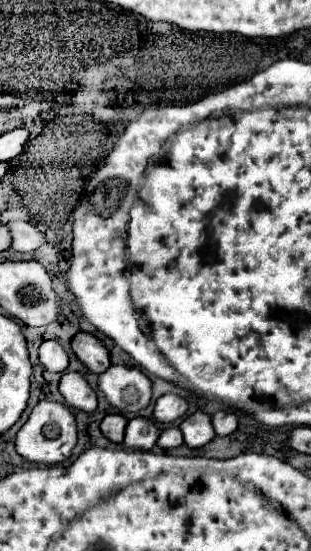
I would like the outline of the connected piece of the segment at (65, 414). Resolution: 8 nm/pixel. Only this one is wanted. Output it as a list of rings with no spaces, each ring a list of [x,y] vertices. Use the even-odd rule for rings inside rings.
[[[40,400],[34,408],[26,424],[16,434],[16,450],[18,454],[36,464],[60,464],[64,462],[76,444],[76,420],[66,404]]]

